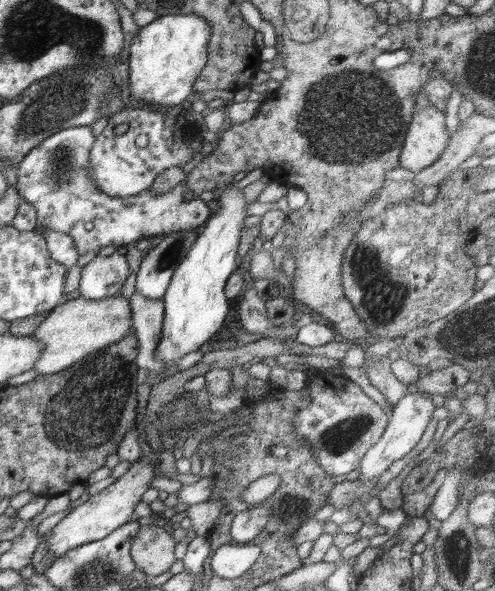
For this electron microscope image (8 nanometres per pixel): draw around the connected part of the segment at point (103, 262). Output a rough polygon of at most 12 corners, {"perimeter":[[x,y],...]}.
{"perimeter":[[125,255],[96,256],[83,265],[80,296],[120,294],[131,273]]}

